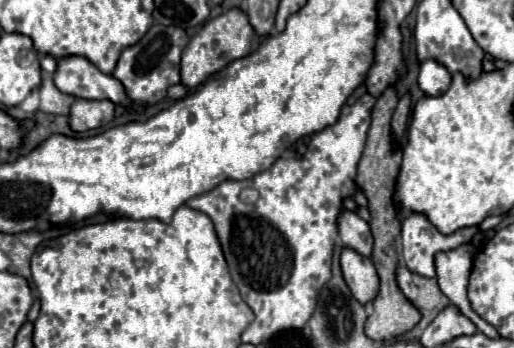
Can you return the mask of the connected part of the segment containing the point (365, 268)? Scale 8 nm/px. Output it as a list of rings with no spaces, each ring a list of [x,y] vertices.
[[[343,248],[341,272],[353,296],[361,304],[367,304],[375,298],[375,292],[379,288],[379,278],[375,276],[375,266],[371,264],[371,258],[361,256],[351,248]]]

